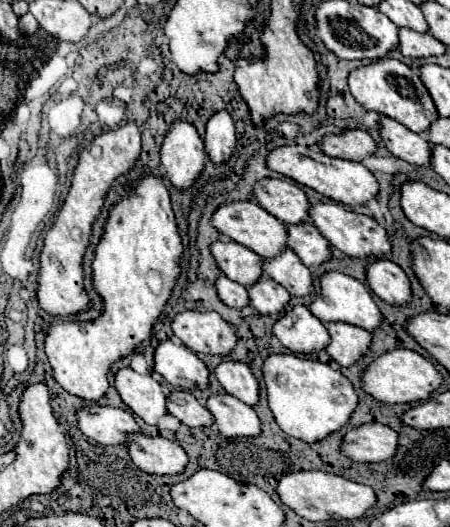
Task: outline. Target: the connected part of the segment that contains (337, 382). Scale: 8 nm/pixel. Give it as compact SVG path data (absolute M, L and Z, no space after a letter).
M271 354L263 360L263 378L267 386L269 408L279 428L303 442L315 442L339 430L357 406L357 394L351 382L329 364L301 358L297 354Z

